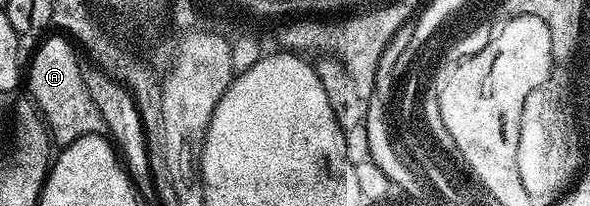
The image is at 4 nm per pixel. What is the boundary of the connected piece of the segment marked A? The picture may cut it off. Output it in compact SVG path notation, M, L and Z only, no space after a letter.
M54 33L51 39L46 39L39 45L34 60L31 63L29 60L28 63L29 98L34 100L42 112L50 138L59 148L64 148L85 135L101 135L106 131L104 117L100 117L100 111L96 109L84 85L83 64L78 63L78 55L73 46L75 44L69 38Z

